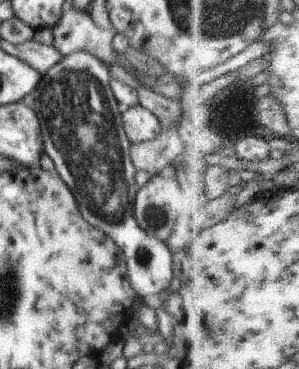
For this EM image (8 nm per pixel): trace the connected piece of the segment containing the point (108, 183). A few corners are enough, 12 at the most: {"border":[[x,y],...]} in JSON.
{"border":[[63,57],[32,93],[44,152],[143,298],[176,284],[108,65]]}

